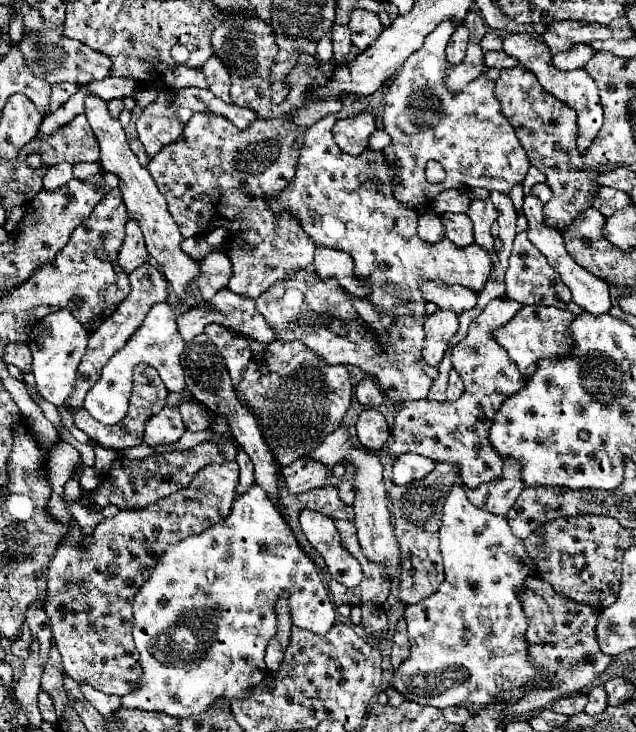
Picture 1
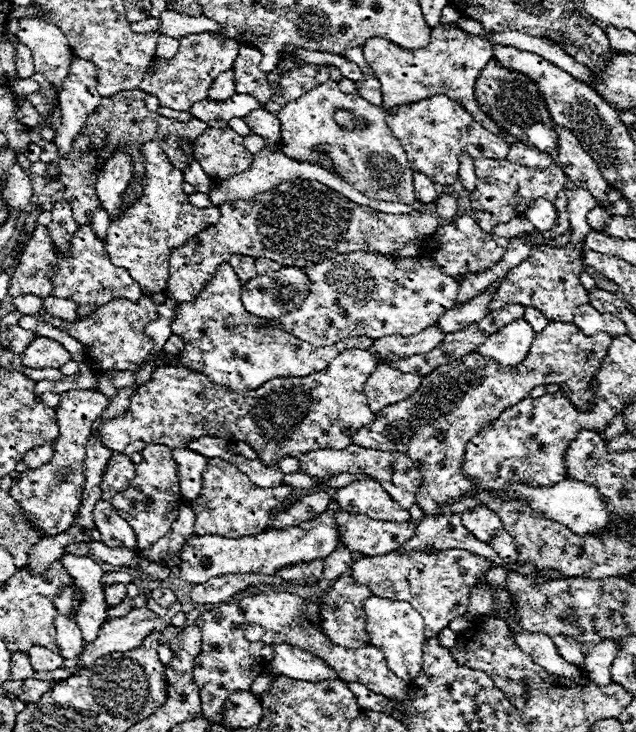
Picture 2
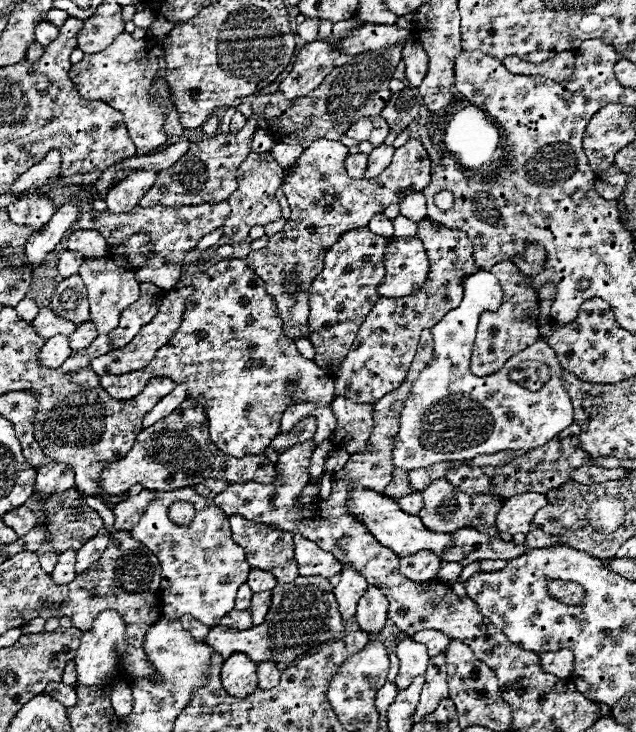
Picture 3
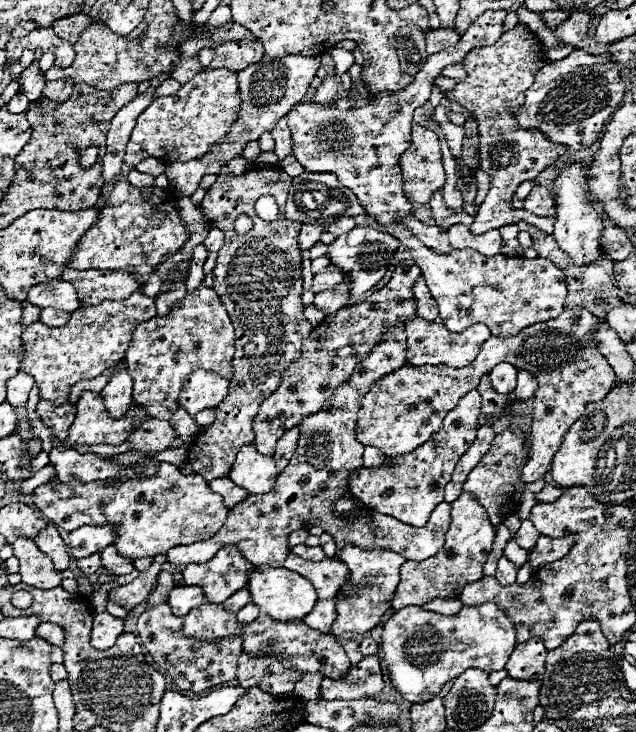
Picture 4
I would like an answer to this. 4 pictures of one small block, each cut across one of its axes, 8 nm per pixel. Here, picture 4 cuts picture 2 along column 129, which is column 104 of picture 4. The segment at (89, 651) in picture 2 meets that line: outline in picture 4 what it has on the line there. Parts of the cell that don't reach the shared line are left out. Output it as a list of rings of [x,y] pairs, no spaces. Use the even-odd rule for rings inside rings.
[[[108,612],[98,614],[98,616],[94,616],[94,622],[92,622],[90,644],[96,650],[108,650],[108,648],[112,648],[116,644],[118,636],[124,632],[122,628],[124,628],[124,624],[122,624],[120,618],[114,618]]]

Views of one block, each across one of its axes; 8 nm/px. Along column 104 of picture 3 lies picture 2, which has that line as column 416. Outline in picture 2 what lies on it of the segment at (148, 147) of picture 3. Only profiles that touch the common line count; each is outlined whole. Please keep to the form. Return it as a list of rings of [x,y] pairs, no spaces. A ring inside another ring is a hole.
[[[444,26],[434,28],[430,34],[430,44],[420,50],[398,48],[396,44],[390,44],[390,40],[382,40],[382,38],[370,38],[364,44],[364,58],[382,84],[382,98],[386,108],[412,104],[412,102],[430,98],[434,94],[444,94],[444,96],[450,96],[454,102],[458,102],[462,108],[466,108],[466,112],[470,112],[474,120],[482,124],[482,128],[486,128],[488,132],[500,134],[500,128],[480,110],[474,98],[476,78],[480,76],[482,68],[490,62],[492,56],[494,56],[494,50],[490,42],[470,38],[462,30],[454,32]]]

